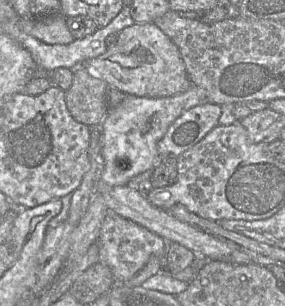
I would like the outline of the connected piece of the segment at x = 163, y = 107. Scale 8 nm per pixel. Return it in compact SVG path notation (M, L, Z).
M192 84L186 91L168 97L141 97L126 94L123 100L110 109L100 125L102 132L103 170L101 180L111 186L124 186L135 176L153 170L159 161L158 143L169 126L185 111L208 102L205 90Z

